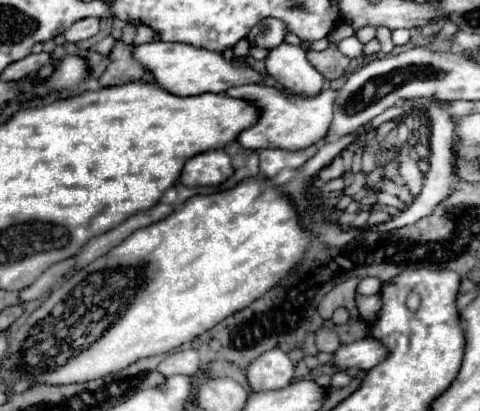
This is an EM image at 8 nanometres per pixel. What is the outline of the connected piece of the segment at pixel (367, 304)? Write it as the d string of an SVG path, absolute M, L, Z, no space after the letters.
M357 294L355 296L355 304L359 308L359 314L365 316L367 322L373 322L381 310L381 296L361 296Z

